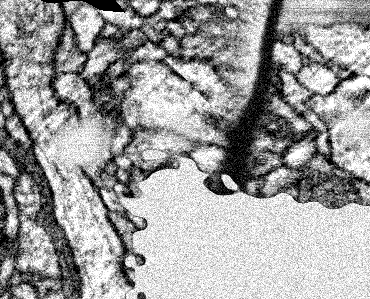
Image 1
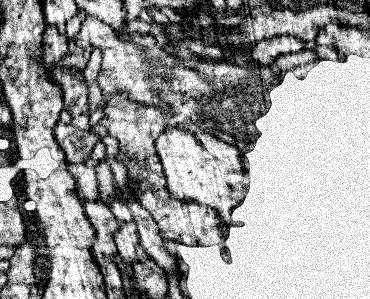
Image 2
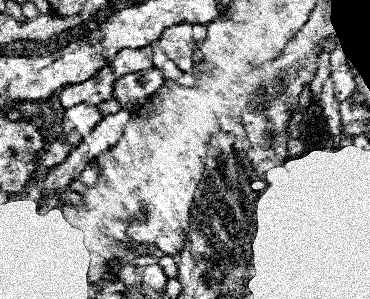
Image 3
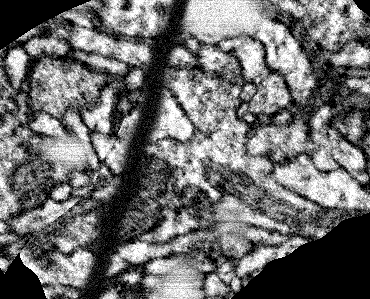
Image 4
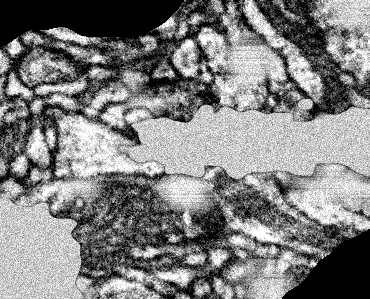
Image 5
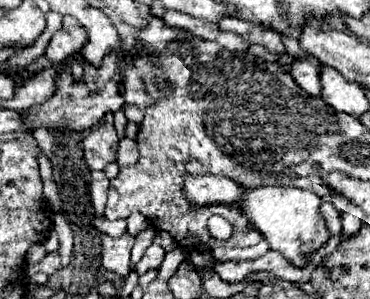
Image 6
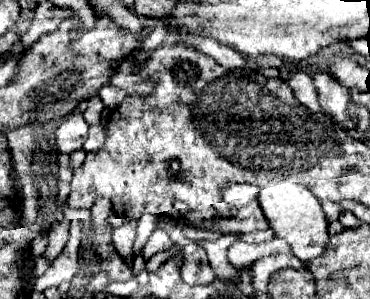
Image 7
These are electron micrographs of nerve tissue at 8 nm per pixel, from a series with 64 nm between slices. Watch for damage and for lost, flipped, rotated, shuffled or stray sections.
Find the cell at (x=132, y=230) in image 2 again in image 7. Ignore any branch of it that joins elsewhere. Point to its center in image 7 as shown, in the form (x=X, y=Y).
(x=159, y=242)

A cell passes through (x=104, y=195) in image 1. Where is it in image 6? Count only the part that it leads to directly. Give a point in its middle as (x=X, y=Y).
(x=99, y=189)

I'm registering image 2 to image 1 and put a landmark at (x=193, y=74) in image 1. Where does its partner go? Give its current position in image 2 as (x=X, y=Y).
(x=179, y=60)

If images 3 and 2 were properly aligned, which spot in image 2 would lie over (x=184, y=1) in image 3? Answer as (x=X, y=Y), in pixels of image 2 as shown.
(x=36, y=122)

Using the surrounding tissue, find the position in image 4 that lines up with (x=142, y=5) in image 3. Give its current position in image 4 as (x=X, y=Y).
(x=303, y=46)

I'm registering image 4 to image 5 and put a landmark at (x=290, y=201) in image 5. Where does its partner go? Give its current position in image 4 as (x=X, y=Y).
(x=293, y=188)

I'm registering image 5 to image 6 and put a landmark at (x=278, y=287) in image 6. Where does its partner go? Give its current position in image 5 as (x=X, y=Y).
(x=50, y=84)

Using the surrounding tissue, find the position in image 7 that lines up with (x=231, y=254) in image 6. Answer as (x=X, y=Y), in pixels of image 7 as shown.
(x=239, y=238)

